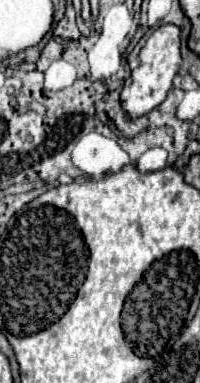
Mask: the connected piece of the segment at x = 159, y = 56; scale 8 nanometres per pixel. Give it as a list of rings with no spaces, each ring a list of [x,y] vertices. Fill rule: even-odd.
[[[162,24],[160,28],[156,28],[148,36],[144,48],[140,50],[138,62],[140,62],[140,66],[134,68],[130,74],[132,82],[124,82],[124,88],[120,94],[120,102],[122,102],[122,108],[128,114],[128,118],[140,118],[140,116],[148,114],[160,102],[164,102],[164,98],[168,96],[168,92],[172,88],[172,80],[178,74],[182,64],[180,28],[174,24]]]

